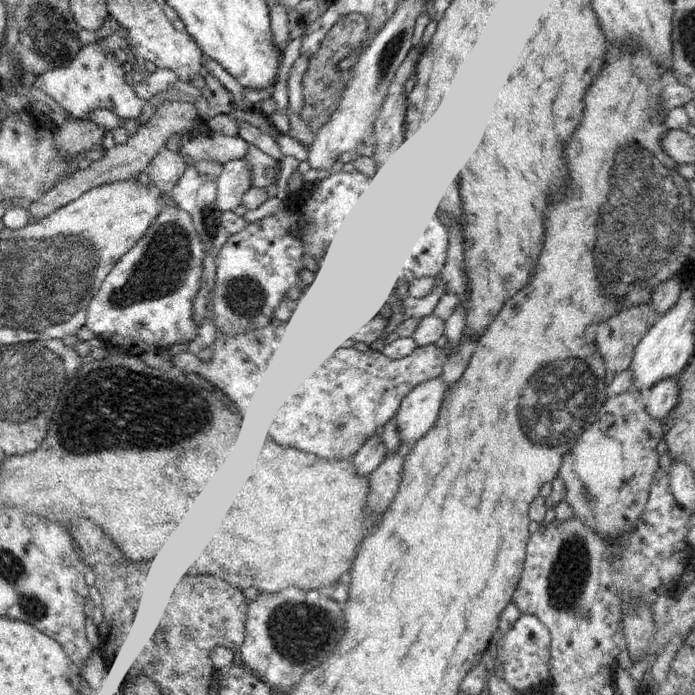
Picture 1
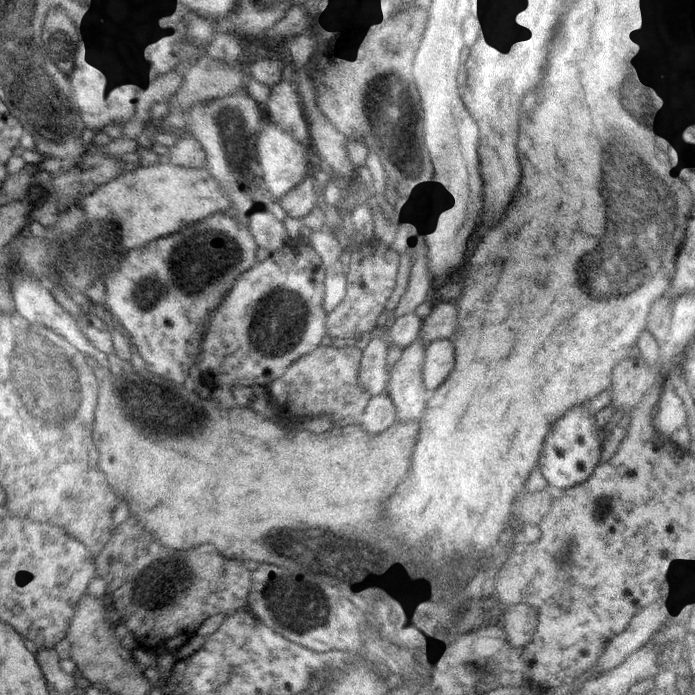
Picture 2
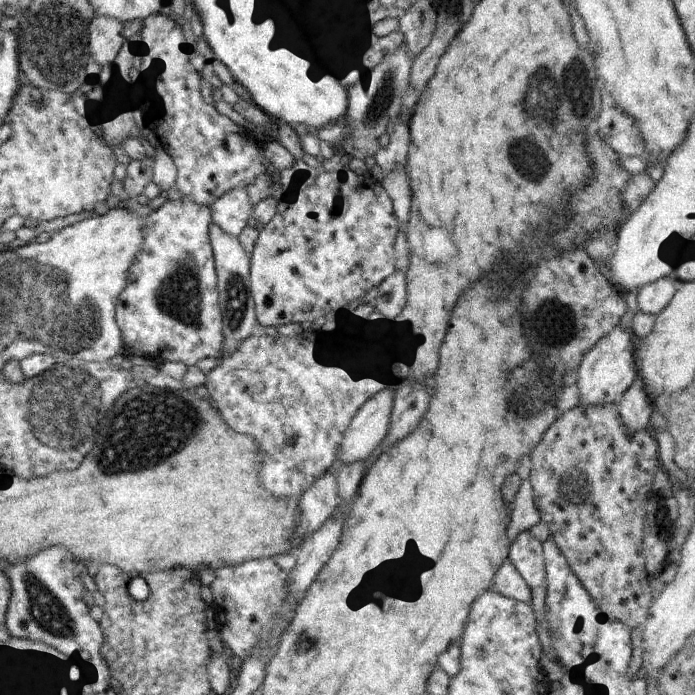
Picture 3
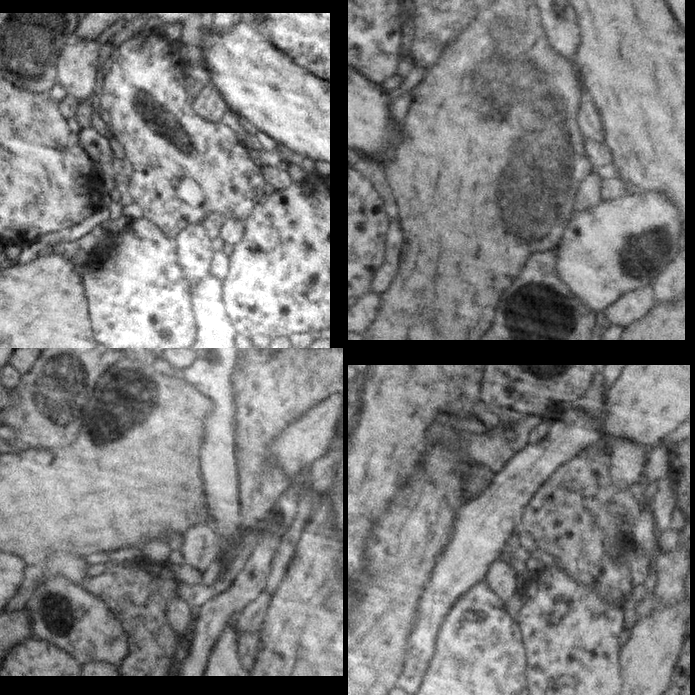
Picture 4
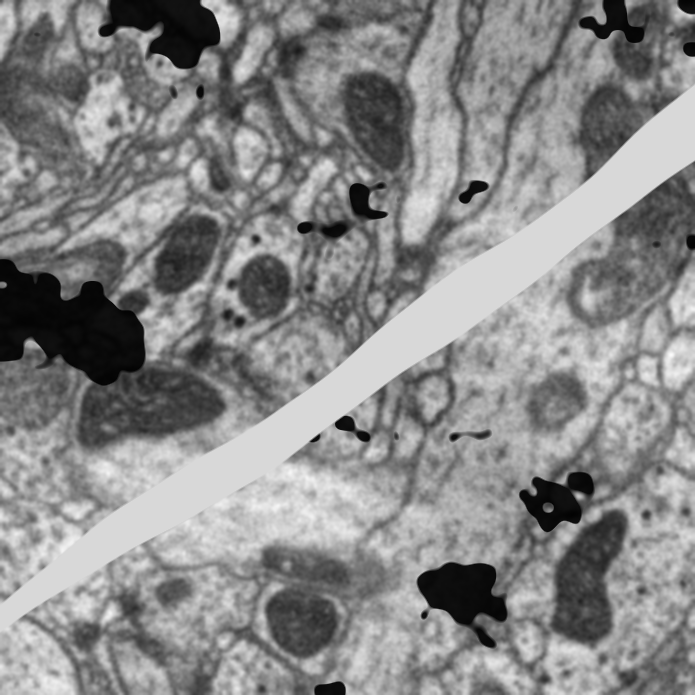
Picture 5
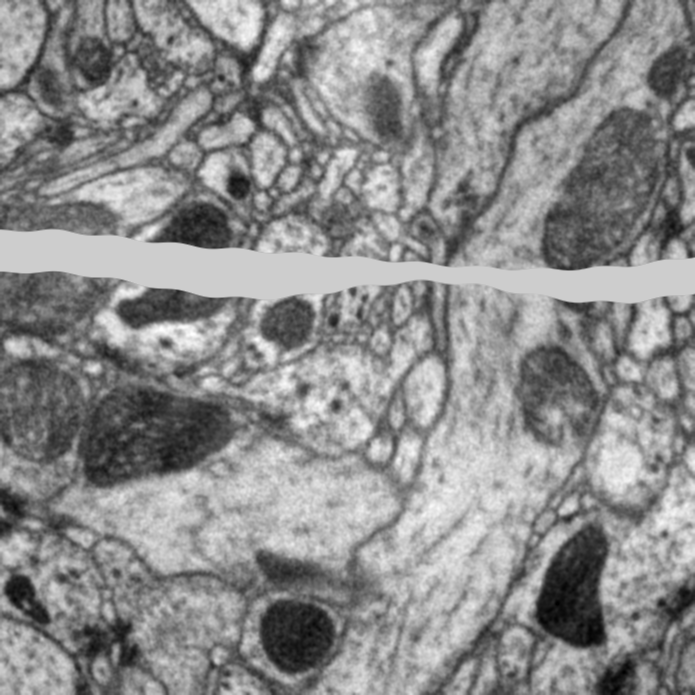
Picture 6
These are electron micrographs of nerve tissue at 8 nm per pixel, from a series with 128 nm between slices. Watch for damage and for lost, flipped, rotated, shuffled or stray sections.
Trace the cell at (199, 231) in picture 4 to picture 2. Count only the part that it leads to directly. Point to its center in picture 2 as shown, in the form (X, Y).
(284, 158)

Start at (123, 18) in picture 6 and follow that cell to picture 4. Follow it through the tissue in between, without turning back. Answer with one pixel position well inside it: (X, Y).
(78, 66)

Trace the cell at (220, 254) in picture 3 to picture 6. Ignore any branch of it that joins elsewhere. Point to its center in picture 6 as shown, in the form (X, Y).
(225, 173)

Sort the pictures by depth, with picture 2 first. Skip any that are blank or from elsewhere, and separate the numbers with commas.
2, 5, 6, 1, 3, 4

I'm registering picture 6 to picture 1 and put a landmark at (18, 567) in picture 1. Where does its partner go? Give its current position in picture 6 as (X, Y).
(29, 583)

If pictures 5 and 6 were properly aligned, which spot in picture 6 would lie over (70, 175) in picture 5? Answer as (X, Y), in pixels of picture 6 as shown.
(84, 142)

